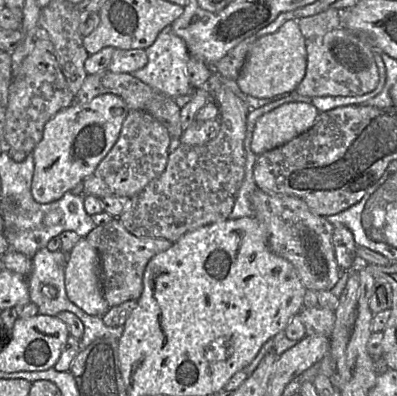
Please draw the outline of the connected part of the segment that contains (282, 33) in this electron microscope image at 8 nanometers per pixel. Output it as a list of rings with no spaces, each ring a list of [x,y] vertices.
[[[296,19],[285,22],[274,33],[258,38],[249,49],[236,81],[241,91],[255,98],[283,97],[294,91],[306,72],[306,42]]]

